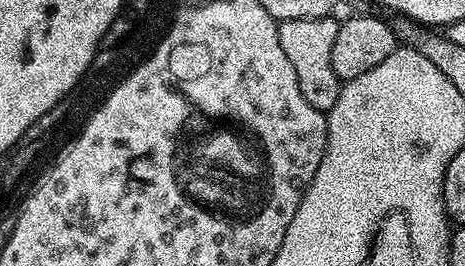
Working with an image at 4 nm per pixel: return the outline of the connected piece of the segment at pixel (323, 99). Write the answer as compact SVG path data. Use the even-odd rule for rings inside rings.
M328 16L319 19L287 19L277 27L279 44L299 79L299 91L303 91L303 99L324 114L335 107L343 84L335 75L335 67L331 67L331 47L335 44L337 26L337 21Z

